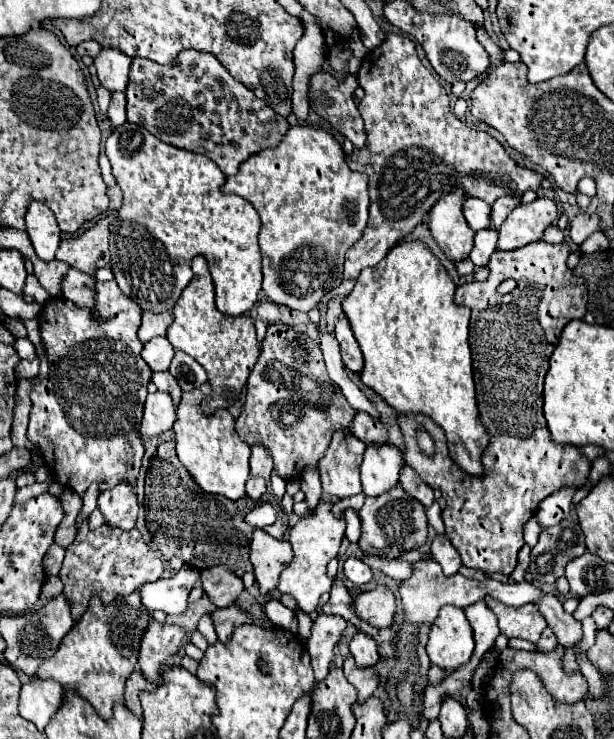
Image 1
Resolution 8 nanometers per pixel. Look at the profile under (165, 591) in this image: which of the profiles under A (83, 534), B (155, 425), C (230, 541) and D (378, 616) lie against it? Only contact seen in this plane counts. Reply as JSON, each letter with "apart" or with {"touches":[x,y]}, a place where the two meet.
{"A":{"touches":[149,582]},"B":"apart","C":{"touches":[192,566]},"D":"apart"}

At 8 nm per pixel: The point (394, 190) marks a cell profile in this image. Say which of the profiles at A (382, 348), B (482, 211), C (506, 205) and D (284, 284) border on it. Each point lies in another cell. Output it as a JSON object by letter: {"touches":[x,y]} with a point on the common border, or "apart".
{"A":{"touches":[381,260]},"B":{"touches":[479,198]},"C":{"touches":[504,195]},"D":{"touches":[369,210]}}

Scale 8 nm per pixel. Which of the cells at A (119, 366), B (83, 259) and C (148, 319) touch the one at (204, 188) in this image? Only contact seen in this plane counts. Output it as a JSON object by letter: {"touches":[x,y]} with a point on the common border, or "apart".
{"A":{"touches":[126,294]},"B":{"touches":[109,239]},"C":{"touches":[156,311]}}

